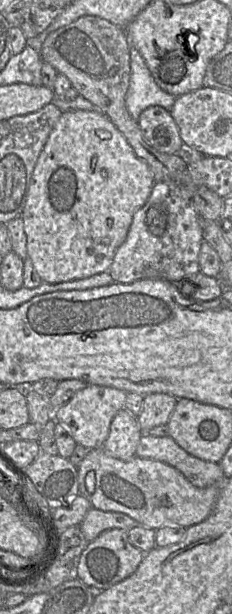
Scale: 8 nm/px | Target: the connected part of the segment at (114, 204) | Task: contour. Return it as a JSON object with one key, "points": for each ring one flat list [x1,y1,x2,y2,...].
{"points":[[98,109,92,111,75,110,63,112,38,157,27,190,25,206,21,214,24,222,24,231,27,236,27,256,31,259,42,281,49,284,57,284,85,279,102,272,107,272,112,265,117,249,127,238,135,212,147,202,154,183,155,180,148,165,136,156,125,137,103,112]]}

